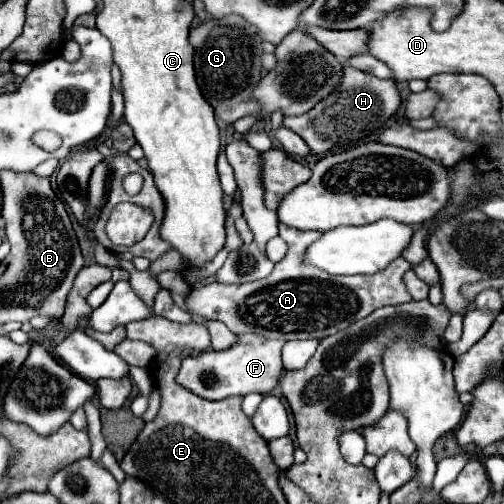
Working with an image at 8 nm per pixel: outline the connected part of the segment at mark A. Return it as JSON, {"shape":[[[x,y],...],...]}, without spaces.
{"shape":[[[279,225],[279,235],[287,241],[289,253],[279,261],[267,279],[241,283],[241,285],[221,285],[211,283],[185,297],[191,311],[223,321],[233,333],[257,333],[267,339],[323,339],[329,337],[351,323],[367,317],[379,307],[407,303],[411,295],[403,283],[405,271],[411,265],[399,257],[387,269],[373,275],[329,275],[317,267],[303,263],[303,251],[321,237],[321,231],[301,231],[289,225]]]}

